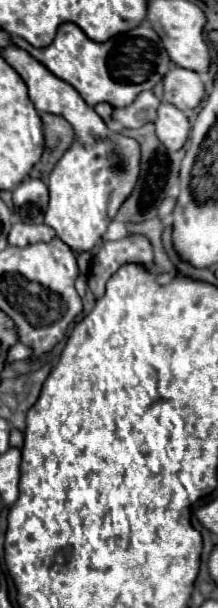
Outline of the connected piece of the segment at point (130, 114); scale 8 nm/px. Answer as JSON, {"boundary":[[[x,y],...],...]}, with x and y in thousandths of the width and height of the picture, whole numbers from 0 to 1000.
{"boundary":[[[656,150],[592,176],[518,179],[518,199],[555,202],[573,212],[638,212],[665,202],[693,202],[720,192],[729,163],[702,156],[702,150]]]}

